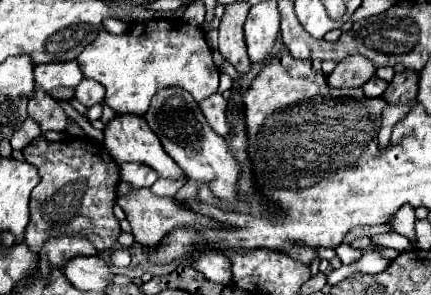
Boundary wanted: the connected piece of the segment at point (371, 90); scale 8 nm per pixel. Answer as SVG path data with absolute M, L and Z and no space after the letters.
M377 78L377 80L369 80L369 82L363 86L367 98L377 98L377 96L381 96L381 94L385 92L385 88L387 88L387 82L381 80L381 78Z

